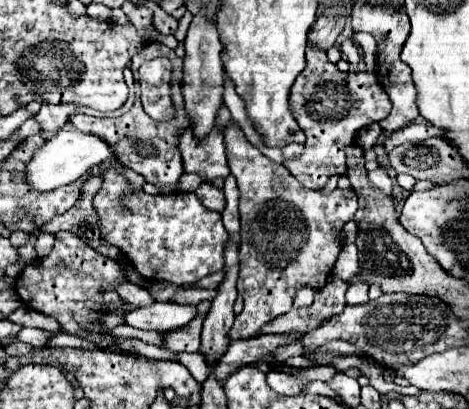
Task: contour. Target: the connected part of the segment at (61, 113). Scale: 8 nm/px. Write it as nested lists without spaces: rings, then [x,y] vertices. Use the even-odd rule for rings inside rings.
[[[43,105],[41,111],[35,115],[35,119],[41,125],[41,133],[55,135],[77,111],[85,111],[85,109],[79,105]]]

